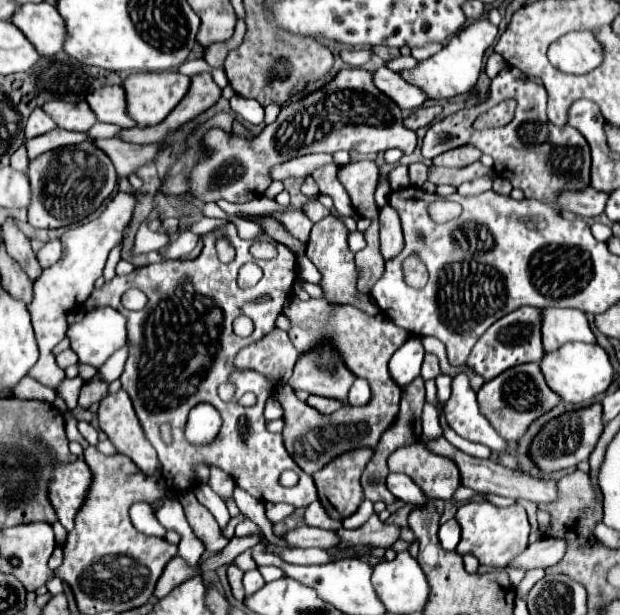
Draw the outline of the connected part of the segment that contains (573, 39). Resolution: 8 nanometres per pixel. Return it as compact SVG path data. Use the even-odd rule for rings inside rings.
M571 32L553 42L547 51L551 64L561 72L586 74L601 64L601 44L589 32Z

